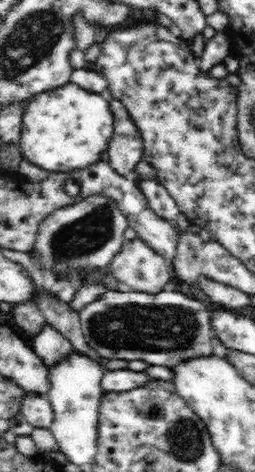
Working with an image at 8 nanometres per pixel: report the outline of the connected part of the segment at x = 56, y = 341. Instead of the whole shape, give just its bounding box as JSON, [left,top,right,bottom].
[32,325,76,368]

